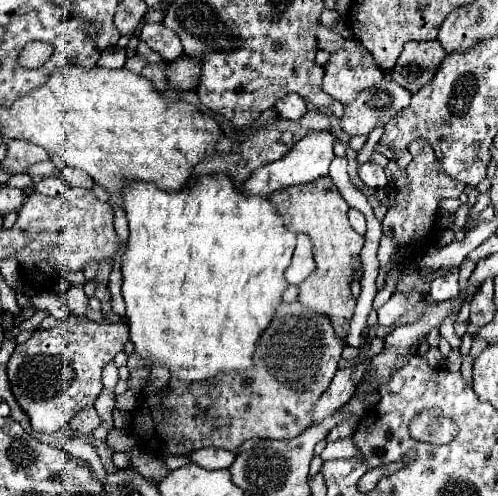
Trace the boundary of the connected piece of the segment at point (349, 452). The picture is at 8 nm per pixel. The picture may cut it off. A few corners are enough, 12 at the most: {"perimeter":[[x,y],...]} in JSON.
{"perimeter":[[352,438],[328,442],[322,460],[360,456]]}

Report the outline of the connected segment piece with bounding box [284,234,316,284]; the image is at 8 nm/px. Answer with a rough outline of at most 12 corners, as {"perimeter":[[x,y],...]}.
{"perimeter":[[298,234],[292,264],[284,276],[300,284],[314,272],[312,240]]}

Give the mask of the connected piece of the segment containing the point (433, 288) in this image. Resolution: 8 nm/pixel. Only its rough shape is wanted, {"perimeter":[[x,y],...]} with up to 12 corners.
{"perimeter":[[458,274],[436,276],[430,300],[446,302],[460,296]]}

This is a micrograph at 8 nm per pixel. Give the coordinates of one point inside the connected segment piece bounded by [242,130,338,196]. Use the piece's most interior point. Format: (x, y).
(310, 158)

